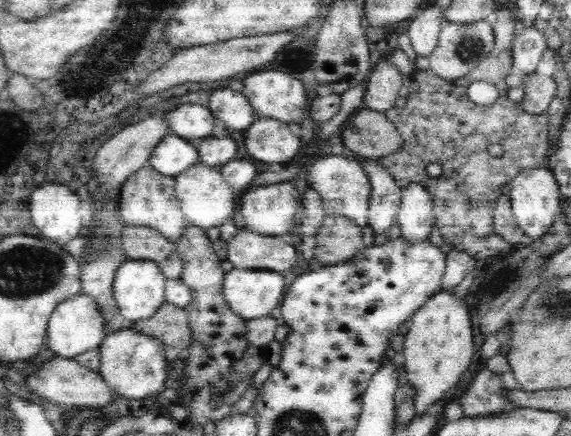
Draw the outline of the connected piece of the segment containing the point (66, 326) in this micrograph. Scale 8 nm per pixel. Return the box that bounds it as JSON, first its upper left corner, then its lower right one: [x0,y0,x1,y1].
[46,293,108,358]

